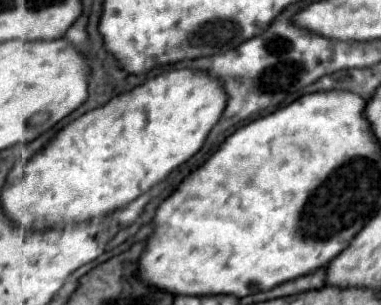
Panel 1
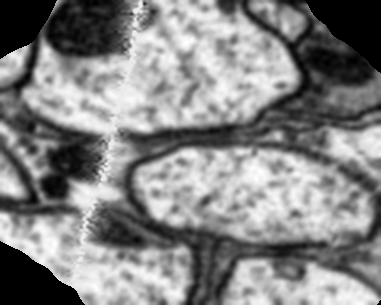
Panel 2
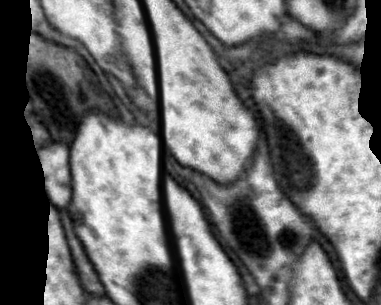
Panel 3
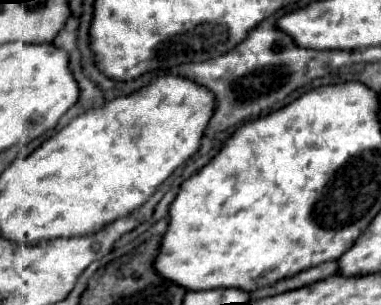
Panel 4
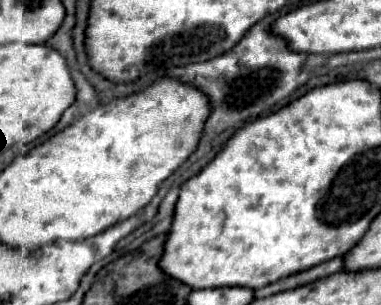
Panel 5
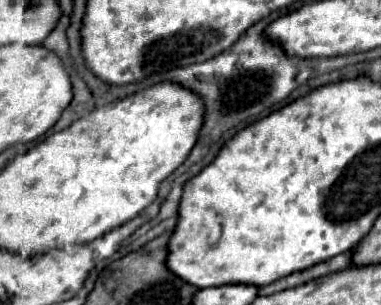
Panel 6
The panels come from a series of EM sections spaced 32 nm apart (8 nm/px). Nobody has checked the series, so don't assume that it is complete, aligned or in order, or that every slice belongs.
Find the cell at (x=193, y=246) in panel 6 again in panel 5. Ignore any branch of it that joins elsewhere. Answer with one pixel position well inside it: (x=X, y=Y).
(x=290, y=191)

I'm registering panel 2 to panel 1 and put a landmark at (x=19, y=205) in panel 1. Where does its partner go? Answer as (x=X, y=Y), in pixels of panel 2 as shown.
(x=358, y=214)

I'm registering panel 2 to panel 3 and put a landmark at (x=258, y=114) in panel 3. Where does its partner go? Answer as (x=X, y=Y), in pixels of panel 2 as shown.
(x=170, y=233)

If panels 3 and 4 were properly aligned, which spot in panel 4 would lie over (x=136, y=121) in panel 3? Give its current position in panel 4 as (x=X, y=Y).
(x=159, y=219)

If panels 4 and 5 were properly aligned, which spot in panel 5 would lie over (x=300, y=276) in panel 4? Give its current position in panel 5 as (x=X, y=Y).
(x=300, y=276)

